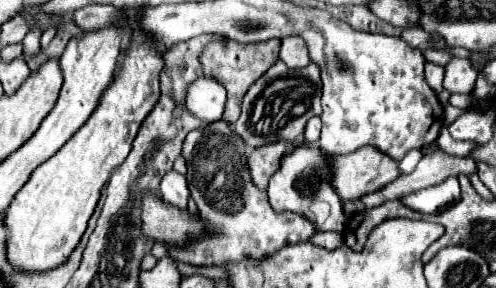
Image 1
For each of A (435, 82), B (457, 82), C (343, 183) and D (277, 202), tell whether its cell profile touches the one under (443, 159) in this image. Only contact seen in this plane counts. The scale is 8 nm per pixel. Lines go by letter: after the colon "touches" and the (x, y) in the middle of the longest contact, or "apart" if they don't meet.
A: apart
B: apart
C: touches (373, 191)
D: touches (343, 211)

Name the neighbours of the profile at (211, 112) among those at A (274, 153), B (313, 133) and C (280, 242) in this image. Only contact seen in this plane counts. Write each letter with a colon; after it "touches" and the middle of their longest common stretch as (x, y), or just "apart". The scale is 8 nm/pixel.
A: apart
B: apart
C: touches (212, 122)

